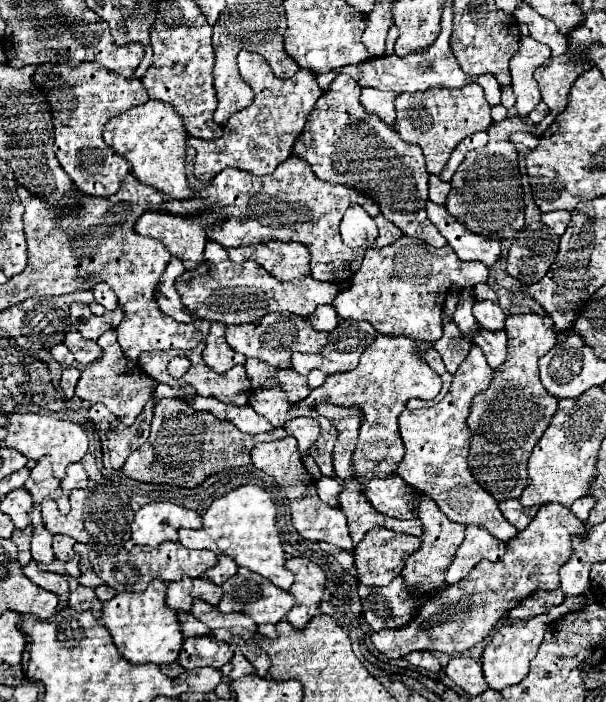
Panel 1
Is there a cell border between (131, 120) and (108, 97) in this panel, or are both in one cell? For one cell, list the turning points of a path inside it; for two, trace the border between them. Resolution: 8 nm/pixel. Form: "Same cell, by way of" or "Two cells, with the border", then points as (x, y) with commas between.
Two cells, with the border (130, 173), (130, 164), (103, 140), (104, 125), (111, 118), (123, 114), (123, 112), (135, 106), (140, 106), (149, 99)

